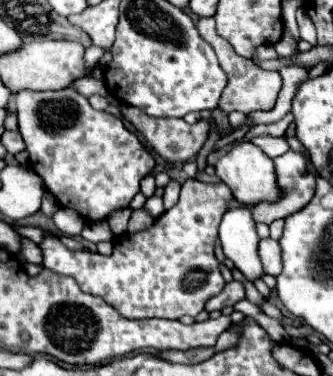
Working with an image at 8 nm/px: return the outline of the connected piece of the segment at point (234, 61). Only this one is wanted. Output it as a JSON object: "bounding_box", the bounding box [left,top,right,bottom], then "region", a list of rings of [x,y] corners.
{"bounding_box":[196,17,282,115],"region":[[[210,17],[210,19],[198,19],[198,23],[196,23],[196,27],[198,27],[202,39],[206,39],[206,41],[214,47],[214,51],[216,51],[216,55],[218,55],[218,59],[220,59],[220,67],[222,67],[222,69],[226,71],[226,75],[228,75],[228,85],[226,85],[226,89],[224,89],[224,93],[222,93],[222,99],[220,99],[218,109],[220,109],[222,113],[226,113],[226,115],[232,113],[232,111],[242,111],[242,113],[248,115],[248,113],[252,113],[252,111],[268,111],[268,109],[272,109],[272,105],[276,103],[276,97],[278,97],[278,93],[280,93],[280,87],[282,87],[282,77],[280,77],[280,73],[278,73],[278,71],[258,69],[250,59],[244,59],[244,57],[236,55],[236,53],[232,51],[230,43],[216,33],[216,27],[214,27],[214,25],[216,25],[216,23],[214,23],[212,17]]]}

